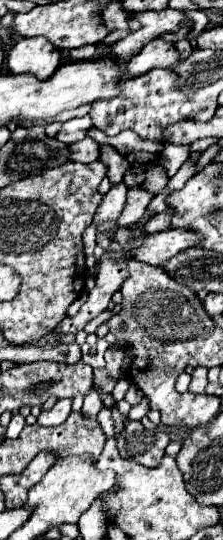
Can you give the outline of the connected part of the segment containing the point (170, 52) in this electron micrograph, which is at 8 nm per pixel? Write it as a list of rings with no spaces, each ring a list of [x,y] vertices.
[[[153,40],[147,46],[143,46],[141,52],[127,62],[125,72],[127,76],[133,78],[133,76],[147,74],[153,68],[171,68],[177,60],[179,60],[179,52],[171,42]]]

